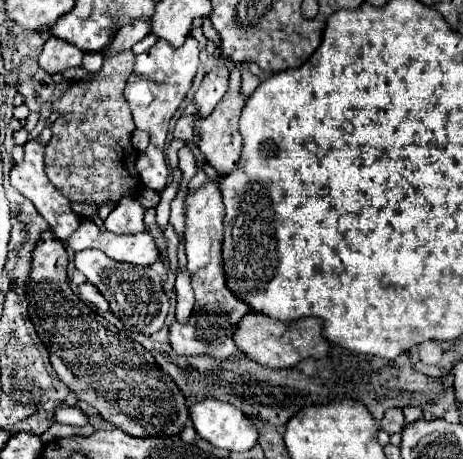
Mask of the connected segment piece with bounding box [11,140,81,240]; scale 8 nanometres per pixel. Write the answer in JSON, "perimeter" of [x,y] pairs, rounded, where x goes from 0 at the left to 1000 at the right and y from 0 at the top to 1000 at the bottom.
{"perimeter":[[[67,305],[50,322],[54,322],[50,349],[24,366],[24,405],[76,444],[76,453],[106,484],[114,510],[127,523],[145,523],[145,514],[153,514],[153,505],[162,505],[162,497],[171,492],[175,475],[153,462],[153,453],[149,453],[153,440],[136,423],[114,418],[114,401],[106,397],[106,388],[97,379],[97,362],[93,362],[93,318],[80,305]]]}

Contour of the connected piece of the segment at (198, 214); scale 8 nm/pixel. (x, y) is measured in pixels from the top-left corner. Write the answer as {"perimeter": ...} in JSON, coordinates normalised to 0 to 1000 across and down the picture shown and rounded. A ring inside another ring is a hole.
{"perimeter":[[[438,362],[447,379],[447,397],[421,418],[404,418],[400,427],[400,549],[404,549],[404,588],[413,597],[413,623],[421,636],[421,671],[404,706],[374,702],[365,745],[374,763],[391,771],[451,771],[464,780],[508,780],[516,758],[508,758],[503,723],[512,715],[516,693],[525,693],[538,671],[516,649],[499,641],[482,601],[482,562],[477,562],[477,527],[482,527],[482,440],[469,388],[477,379],[460,362]]]}

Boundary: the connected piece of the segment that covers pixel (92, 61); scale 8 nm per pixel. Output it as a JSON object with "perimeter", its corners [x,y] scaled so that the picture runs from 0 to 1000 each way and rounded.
{"perimeter":[[[218,113],[181,115],[175,146],[190,153],[194,159],[214,157],[222,142],[225,124]]]}

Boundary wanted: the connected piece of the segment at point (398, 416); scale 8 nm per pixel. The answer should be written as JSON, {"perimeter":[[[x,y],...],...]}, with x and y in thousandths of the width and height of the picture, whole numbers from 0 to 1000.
{"perimeter":[[[840,889],[823,915],[823,937],[840,941],[840,946],[853,946],[853,941],[866,941],[875,928],[875,906],[870,906],[870,893],[866,889]]]}

